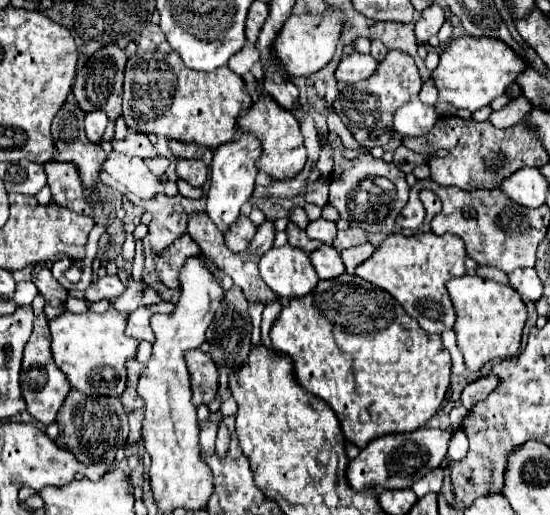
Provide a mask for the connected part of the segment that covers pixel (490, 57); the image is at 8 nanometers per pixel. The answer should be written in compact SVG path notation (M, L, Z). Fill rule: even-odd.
M454 38L440 54L440 64L432 72L438 88L438 100L452 104L454 108L466 108L476 112L488 106L496 96L502 96L506 88L526 70L528 62L498 38Z

